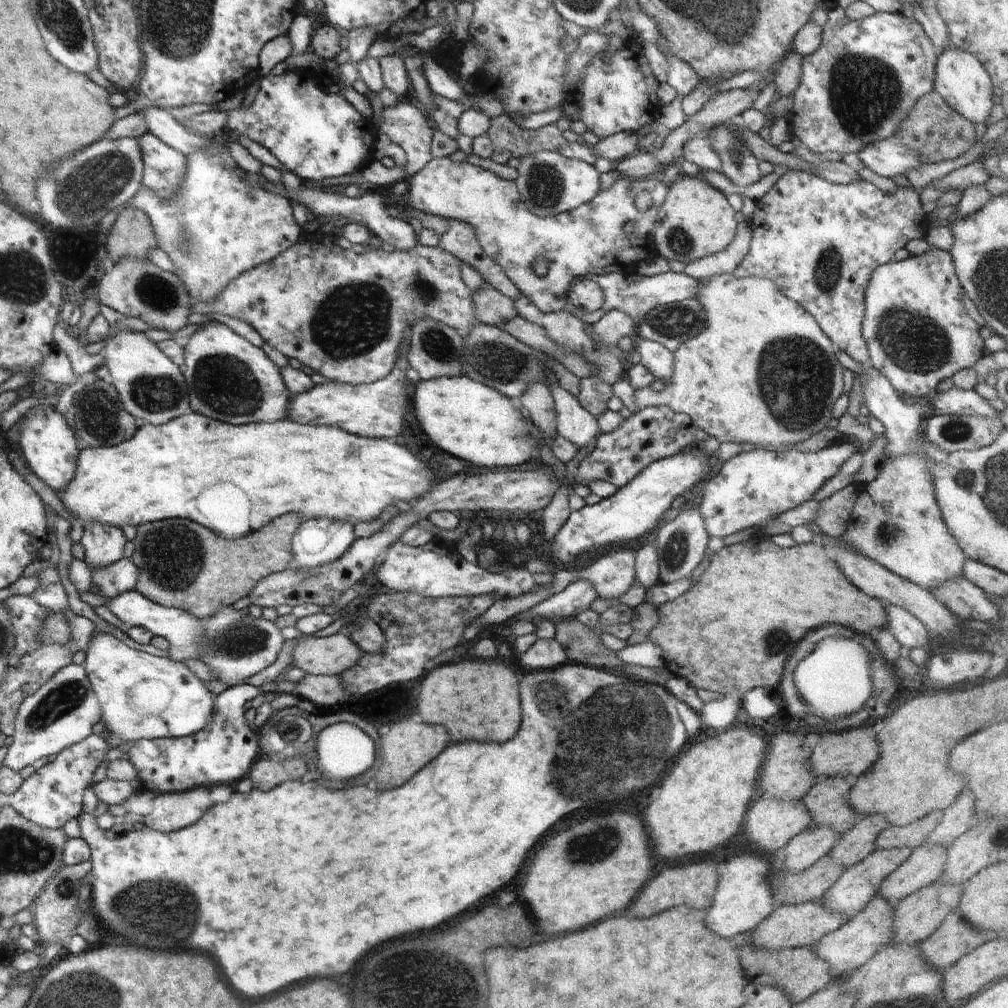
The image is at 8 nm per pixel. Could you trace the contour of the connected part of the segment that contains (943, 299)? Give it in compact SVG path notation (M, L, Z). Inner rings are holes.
M934 247L921 255L910 255L908 258L900 261L894 259L886 264L876 267L875 271L872 272L868 286L865 290L865 313L864 318L862 319L862 336L867 344L870 364L876 368L882 376L886 377L886 380L890 382L892 388L900 395L909 394L914 397L927 397L930 393L933 393L934 390L936 390L942 380L952 378L956 372L964 368L972 368L980 358L986 355L984 339L980 336L981 327L969 316L961 301L963 292L964 290L960 284L960 280L958 280L958 276L956 276L956 270L951 254L945 250Z

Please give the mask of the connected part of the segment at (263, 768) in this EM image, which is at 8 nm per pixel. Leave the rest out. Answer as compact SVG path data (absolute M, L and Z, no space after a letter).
M281 757L281 760L257 758L249 768L248 777L252 779L253 788L269 791L270 788L288 782L300 780L308 772L302 758Z

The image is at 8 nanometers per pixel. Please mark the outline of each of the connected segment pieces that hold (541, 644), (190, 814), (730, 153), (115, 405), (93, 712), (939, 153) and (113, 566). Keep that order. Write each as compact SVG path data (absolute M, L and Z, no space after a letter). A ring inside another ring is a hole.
M556 638L536 642L518 658L528 671L556 668L568 662L566 652Z
M200 786L186 792L159 793L156 798L147 800L145 826L169 833L194 824L196 818L214 806L210 789Z
M738 118L710 126L706 138L712 142L712 150L720 156L720 171L736 186L747 187L762 179L760 160L750 152L748 144L740 138L736 128L748 132L747 124Z
M98 379L90 386L84 386L74 396L74 424L76 436L85 447L110 447L124 442L134 436L136 426L134 417L124 408L118 400L118 391L106 379Z
M70 663L54 672L54 676L42 685L34 694L27 696L20 704L15 718L15 731L12 734L12 744L6 748L1 764L15 771L21 771L24 766L32 765L42 757L53 758L65 748L82 742L92 735L93 726L100 722L100 702L94 694L92 684L88 680L83 665Z
M935 91L924 94L914 103L894 137L900 144L920 154L924 158L924 164L935 164L963 156L976 144L977 138L976 126L970 120L966 120L960 112L956 112Z
M125 557L106 564L106 568L89 569L92 571L92 584L98 587L96 594L108 599L116 598L126 591L134 591L141 575L139 566Z

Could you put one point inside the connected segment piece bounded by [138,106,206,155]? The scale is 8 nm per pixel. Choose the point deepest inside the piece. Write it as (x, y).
(161, 123)

